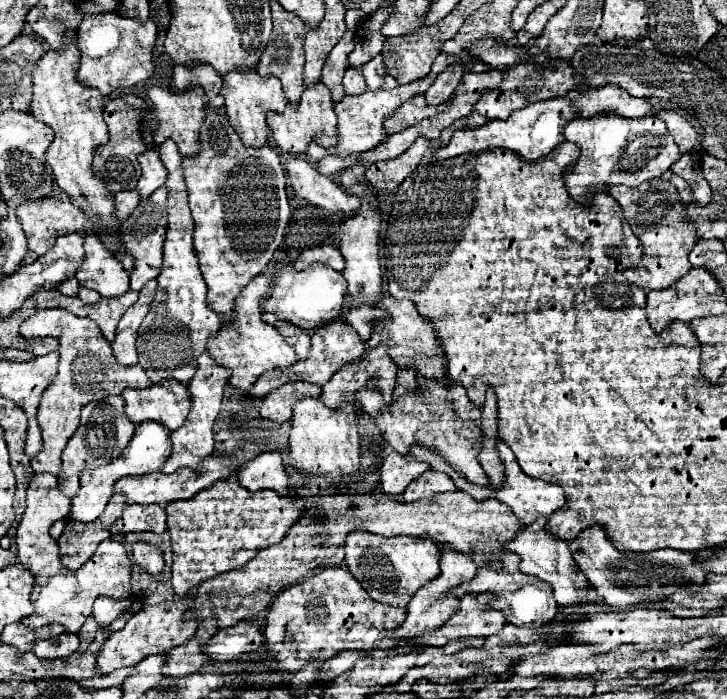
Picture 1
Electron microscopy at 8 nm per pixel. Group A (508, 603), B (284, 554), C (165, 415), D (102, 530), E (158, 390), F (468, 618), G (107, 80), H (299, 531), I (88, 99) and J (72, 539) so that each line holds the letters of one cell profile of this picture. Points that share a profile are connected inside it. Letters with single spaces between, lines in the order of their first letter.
A
B H
C E
D J
F
G
I

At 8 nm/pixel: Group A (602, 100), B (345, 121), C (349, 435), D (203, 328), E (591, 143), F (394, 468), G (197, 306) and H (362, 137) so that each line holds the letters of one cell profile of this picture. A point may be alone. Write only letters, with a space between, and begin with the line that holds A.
A
B H
C
D G
E
F

